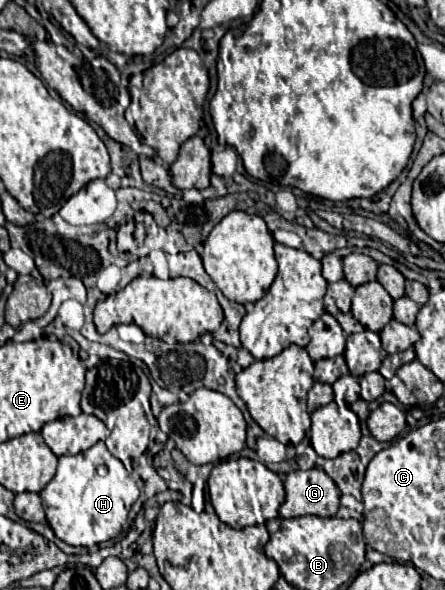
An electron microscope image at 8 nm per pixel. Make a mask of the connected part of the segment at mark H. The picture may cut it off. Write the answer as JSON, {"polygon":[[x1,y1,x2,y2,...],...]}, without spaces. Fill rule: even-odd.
{"polygon":[[98,441,84,453,60,457,54,479,40,491,52,531,58,539,74,547,92,547,116,537,138,495,140,489,136,481,126,471,122,461,106,449,104,441]]}

